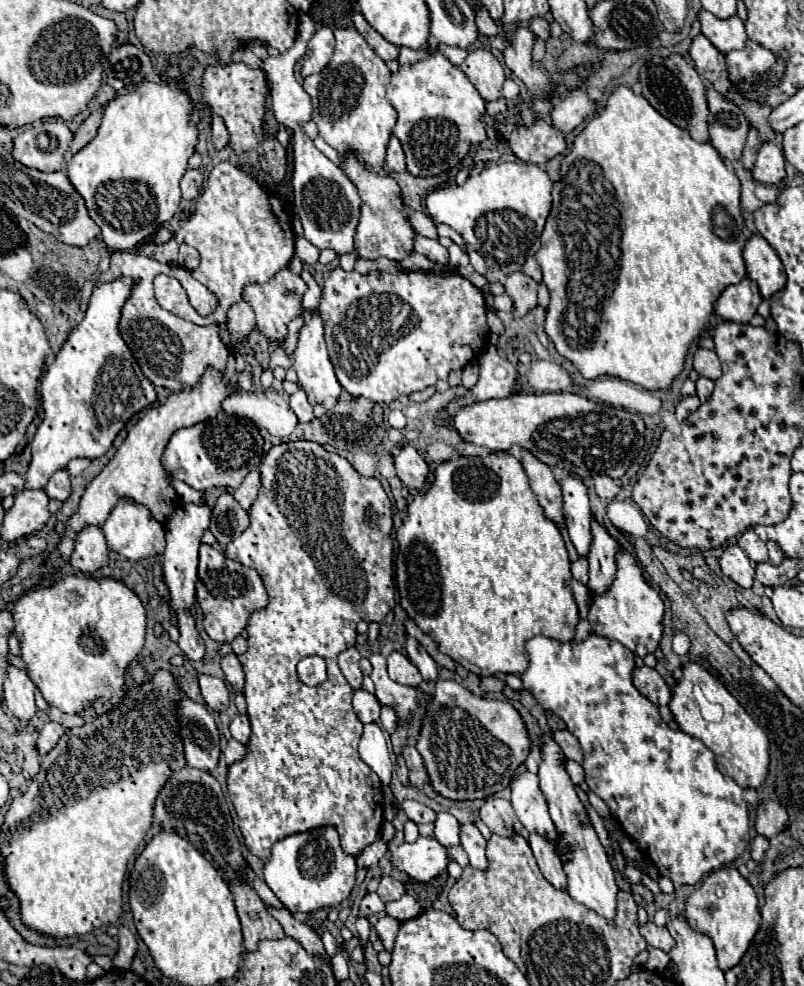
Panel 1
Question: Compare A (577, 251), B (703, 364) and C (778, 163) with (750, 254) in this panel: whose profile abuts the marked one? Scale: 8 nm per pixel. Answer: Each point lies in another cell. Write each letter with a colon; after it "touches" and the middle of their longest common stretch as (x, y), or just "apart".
A: touches (742, 256)
B: apart
C: apart

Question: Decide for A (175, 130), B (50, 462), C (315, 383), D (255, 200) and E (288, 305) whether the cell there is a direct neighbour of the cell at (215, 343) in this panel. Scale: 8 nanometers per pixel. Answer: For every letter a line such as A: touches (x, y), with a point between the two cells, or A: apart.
A: touches (123, 250)
B: touches (118, 329)
C: apart
D: touches (194, 322)
E: apart

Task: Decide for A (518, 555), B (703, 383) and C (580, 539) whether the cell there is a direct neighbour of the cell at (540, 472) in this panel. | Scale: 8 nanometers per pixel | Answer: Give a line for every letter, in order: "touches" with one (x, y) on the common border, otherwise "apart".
A: touches (537, 498)
B: apart
C: touches (561, 503)

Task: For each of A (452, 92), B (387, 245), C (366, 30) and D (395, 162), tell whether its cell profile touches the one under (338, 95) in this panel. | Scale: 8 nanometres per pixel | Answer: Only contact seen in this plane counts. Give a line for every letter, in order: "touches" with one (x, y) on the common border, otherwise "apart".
A: touches (391, 104)
B: touches (362, 162)
C: touches (368, 43)
D: touches (386, 151)

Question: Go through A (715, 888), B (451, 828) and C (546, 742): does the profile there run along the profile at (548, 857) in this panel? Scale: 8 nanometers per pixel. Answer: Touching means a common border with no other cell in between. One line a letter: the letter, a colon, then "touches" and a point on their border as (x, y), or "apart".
A: apart
B: apart
C: touches (562, 865)

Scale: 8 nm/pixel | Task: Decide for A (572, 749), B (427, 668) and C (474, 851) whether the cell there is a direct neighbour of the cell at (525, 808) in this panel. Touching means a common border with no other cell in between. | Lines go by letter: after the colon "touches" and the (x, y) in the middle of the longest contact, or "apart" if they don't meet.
A: apart
B: apart
C: apart

